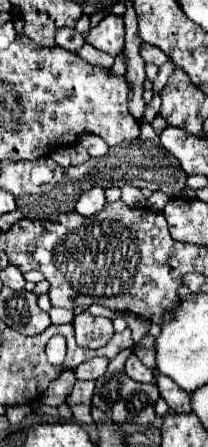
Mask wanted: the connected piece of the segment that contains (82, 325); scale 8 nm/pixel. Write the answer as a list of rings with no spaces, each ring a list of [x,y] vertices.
[[[88,311],[74,317],[74,329],[76,329],[78,345],[88,347],[88,349],[104,347],[114,335],[114,325],[110,319],[94,317]]]

